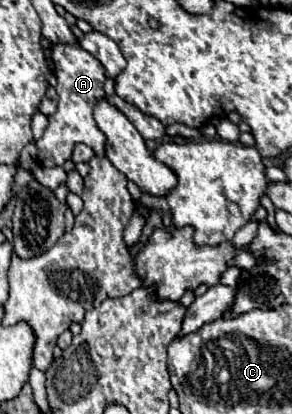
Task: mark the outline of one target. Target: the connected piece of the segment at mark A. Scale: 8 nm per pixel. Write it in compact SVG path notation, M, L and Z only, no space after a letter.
M54 45L52 47L52 61L56 67L56 77L58 77L58 109L54 115L48 119L48 127L44 135L36 141L38 145L38 157L42 157L42 165L54 167L54 165L64 165L72 157L72 149L78 143L84 143L92 147L96 157L106 157L106 137L100 131L100 127L94 121L94 105L106 97L104 93L104 65L96 57L92 57L88 51L84 51L78 45Z

